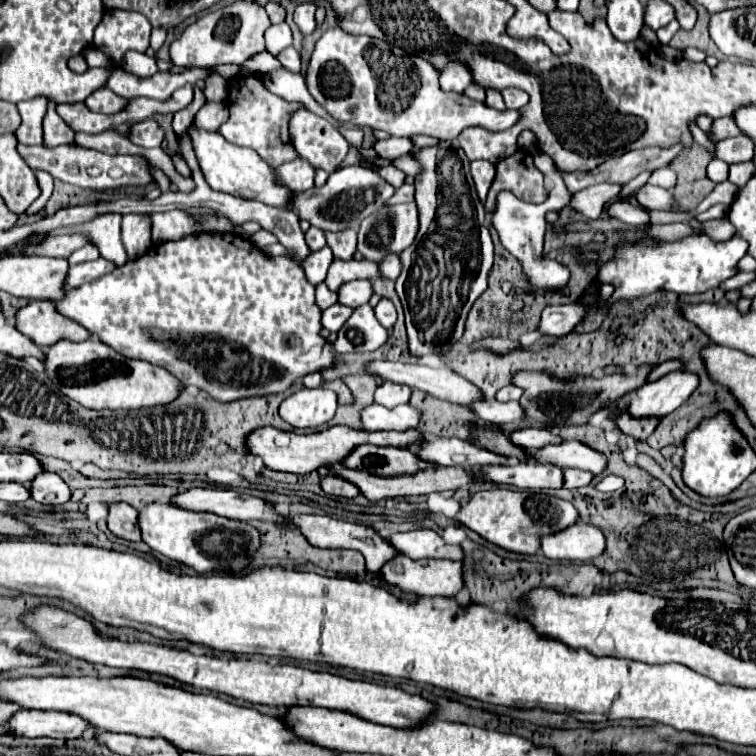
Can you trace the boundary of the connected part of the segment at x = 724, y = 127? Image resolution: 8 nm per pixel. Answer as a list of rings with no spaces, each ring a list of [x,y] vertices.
[[[726,116],[726,118],[714,120],[714,124],[712,124],[712,142],[718,142],[718,140],[730,138],[730,136],[744,136],[744,132],[740,132],[740,128],[736,126],[734,118]]]

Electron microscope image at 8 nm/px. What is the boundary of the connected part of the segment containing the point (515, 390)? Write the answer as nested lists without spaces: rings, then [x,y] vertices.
[[[504,386],[502,390],[498,390],[496,392],[496,400],[500,400],[500,402],[508,402],[508,400],[520,400],[520,396],[524,394],[524,390],[522,388],[518,388],[518,386]]]

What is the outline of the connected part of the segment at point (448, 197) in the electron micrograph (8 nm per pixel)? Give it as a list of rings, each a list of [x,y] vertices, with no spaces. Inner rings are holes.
[[[440,142],[432,148],[420,148],[416,158],[424,166],[424,172],[416,176],[416,204],[420,210],[420,230],[412,246],[402,252],[402,274],[396,280],[396,292],[404,306],[408,348],[410,354],[420,358],[426,354],[444,356],[452,348],[452,336],[456,326],[466,322],[466,316],[474,300],[488,288],[488,272],[494,260],[492,238],[486,226],[486,210],[478,200],[474,182],[470,176],[470,160],[458,142]]]

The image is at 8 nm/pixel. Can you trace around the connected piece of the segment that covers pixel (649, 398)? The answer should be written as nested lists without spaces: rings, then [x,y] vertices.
[[[676,370],[654,382],[646,382],[636,390],[636,396],[630,400],[630,414],[636,418],[642,416],[666,416],[682,406],[690,394],[700,384],[698,374]]]

